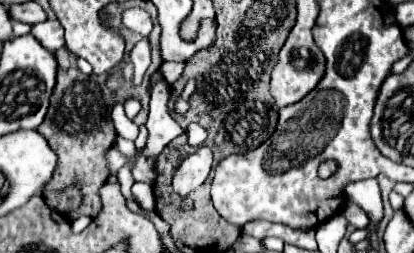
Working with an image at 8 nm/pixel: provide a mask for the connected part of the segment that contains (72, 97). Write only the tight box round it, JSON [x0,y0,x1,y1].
[38,48,116,218]

